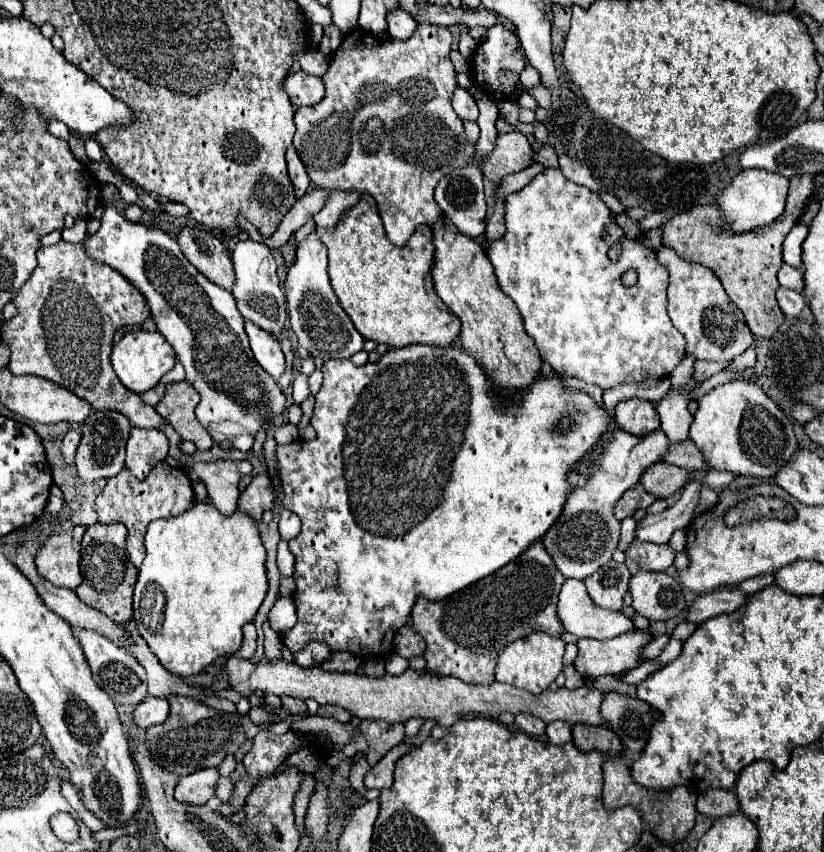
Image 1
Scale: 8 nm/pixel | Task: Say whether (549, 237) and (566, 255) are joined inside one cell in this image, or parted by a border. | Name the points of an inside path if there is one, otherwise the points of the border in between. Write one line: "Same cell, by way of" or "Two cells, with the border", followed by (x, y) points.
Same cell, by way of (553, 251)

